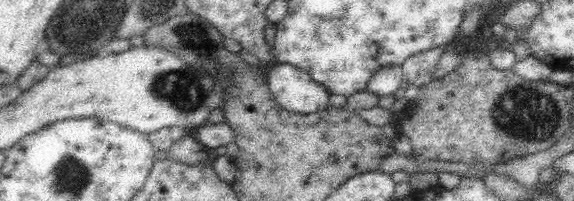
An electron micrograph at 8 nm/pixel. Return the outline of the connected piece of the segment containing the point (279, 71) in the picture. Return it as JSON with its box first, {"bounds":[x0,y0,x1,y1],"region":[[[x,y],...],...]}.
{"bounds":[266,62,330,114],"region":[[[275,62],[268,67],[266,75],[271,96],[286,110],[310,114],[330,106],[328,89],[312,80],[304,70]]]}

